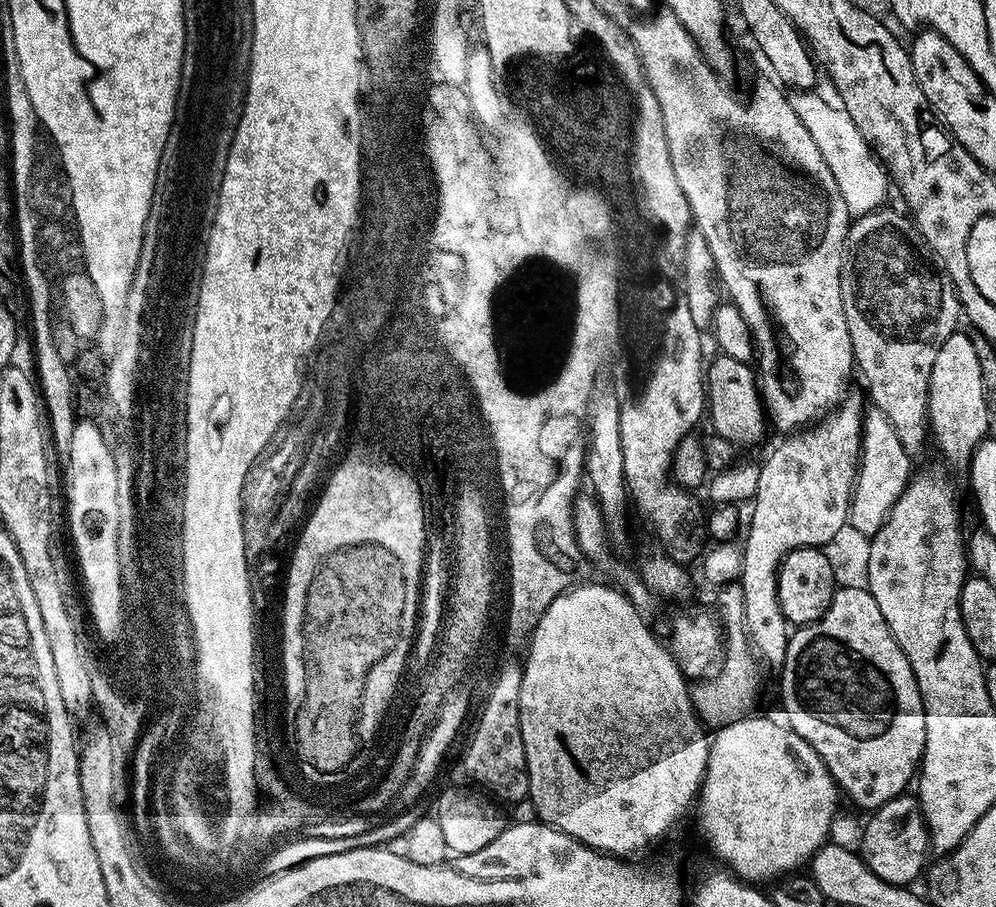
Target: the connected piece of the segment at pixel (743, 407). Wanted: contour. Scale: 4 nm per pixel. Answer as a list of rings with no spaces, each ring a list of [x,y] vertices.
[[[723,354],[706,368],[707,407],[712,412],[712,424],[715,435],[726,438],[734,446],[756,444],[764,436],[766,428],[766,409],[760,398],[758,376],[751,367],[742,361],[736,361]]]

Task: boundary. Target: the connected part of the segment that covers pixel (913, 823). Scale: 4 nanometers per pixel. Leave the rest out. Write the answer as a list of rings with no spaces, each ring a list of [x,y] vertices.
[[[912,794],[896,796],[869,816],[872,817],[869,818],[858,845],[859,854],[866,866],[872,868],[874,874],[882,878],[882,882],[908,886],[913,883],[911,880],[916,880],[919,876],[921,879],[929,863],[930,841],[928,823],[924,821],[924,811],[920,809],[919,799]]]

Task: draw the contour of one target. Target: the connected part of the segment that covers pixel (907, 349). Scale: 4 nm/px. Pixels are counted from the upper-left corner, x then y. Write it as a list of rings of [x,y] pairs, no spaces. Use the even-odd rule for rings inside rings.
[[[881,206],[874,212],[857,216],[848,225],[840,267],[842,310],[846,314],[846,330],[850,330],[852,359],[858,376],[860,372],[868,387],[867,399],[871,407],[886,414],[886,422],[894,426],[894,434],[898,434],[904,453],[909,458],[916,458],[923,454],[924,443],[927,445],[930,440],[928,387],[934,358],[938,350],[942,350],[942,342],[957,331],[956,319],[961,319],[962,309],[960,299],[956,297],[956,287],[936,263],[936,257],[928,249],[928,243],[915,223],[903,211],[895,212],[888,207]]]

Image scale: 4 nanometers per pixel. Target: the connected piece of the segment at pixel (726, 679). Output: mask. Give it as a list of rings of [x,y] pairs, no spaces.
[[[733,582],[723,585],[719,592],[720,612],[718,611],[718,619],[726,637],[724,654],[715,675],[703,682],[693,683],[690,688],[694,710],[699,714],[701,721],[713,729],[724,728],[728,724],[738,722],[744,716],[749,715],[755,709],[752,707],[755,706],[756,699],[760,696],[761,665],[758,663],[756,653],[752,651],[748,643],[748,632],[744,629],[742,590],[739,583]]]

